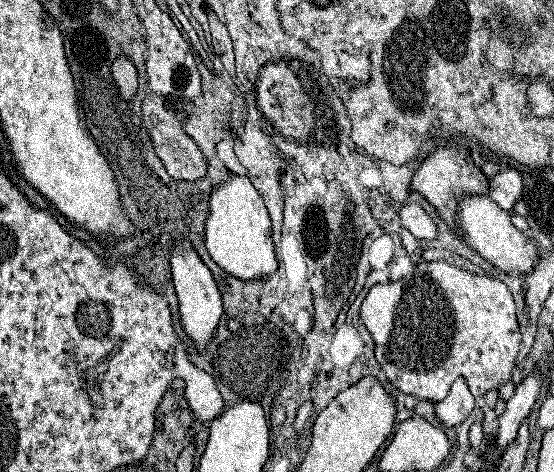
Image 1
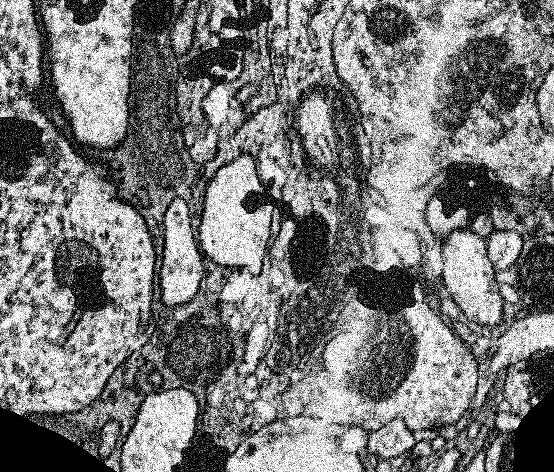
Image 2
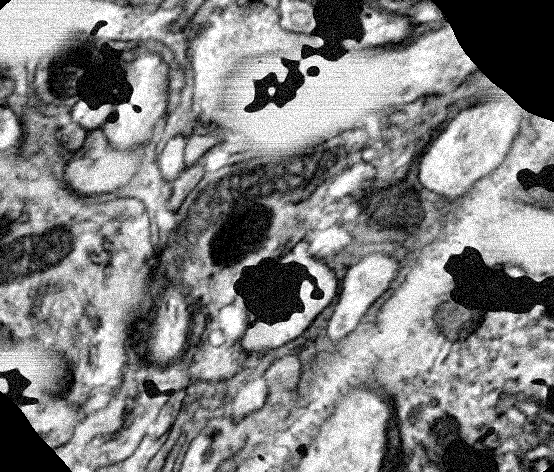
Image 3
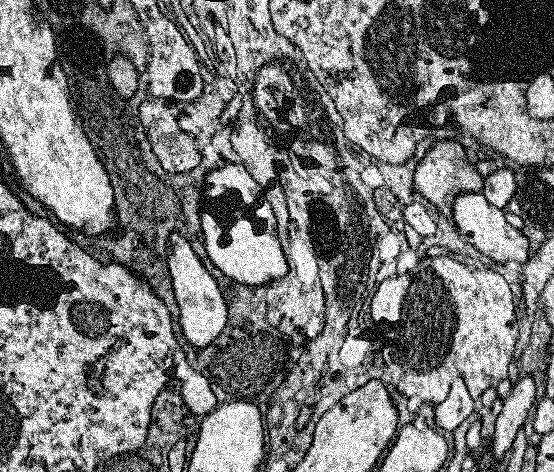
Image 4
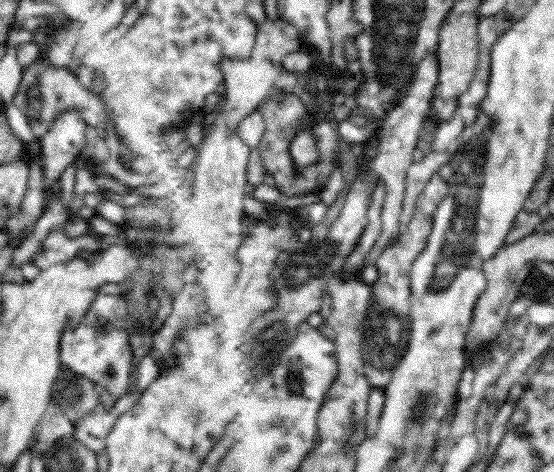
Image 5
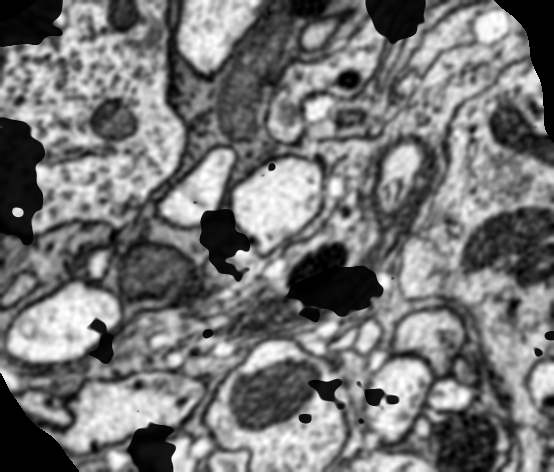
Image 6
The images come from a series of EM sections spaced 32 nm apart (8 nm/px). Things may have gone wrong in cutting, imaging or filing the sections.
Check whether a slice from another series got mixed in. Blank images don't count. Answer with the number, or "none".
5

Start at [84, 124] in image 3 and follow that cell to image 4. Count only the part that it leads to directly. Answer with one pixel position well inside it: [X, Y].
[498, 189]

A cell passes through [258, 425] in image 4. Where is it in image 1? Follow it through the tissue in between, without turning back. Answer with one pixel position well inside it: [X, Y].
[230, 470]

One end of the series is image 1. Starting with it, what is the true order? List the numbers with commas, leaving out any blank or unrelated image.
1, 4, 6, 2, 3

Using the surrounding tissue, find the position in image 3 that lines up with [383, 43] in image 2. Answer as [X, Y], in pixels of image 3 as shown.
[67, 355]

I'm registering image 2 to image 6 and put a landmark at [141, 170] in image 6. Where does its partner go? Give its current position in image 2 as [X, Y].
[129, 286]

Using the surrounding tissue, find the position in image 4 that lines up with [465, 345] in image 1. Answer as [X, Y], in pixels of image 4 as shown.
[466, 340]

